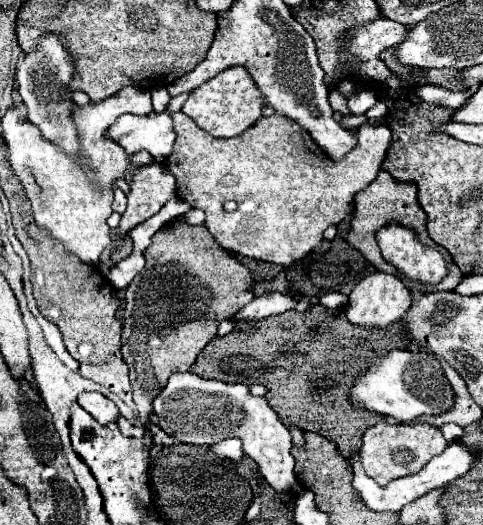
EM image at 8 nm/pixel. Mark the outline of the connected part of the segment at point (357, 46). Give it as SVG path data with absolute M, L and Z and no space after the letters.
M378 18L360 28L354 28L346 38L344 48L348 54L360 56L364 78L374 78L378 82L390 84L392 88L400 88L400 78L384 74L384 62L378 58L378 54L390 46L398 46L402 40L406 40L406 36L408 28L402 24L396 24L388 18Z

